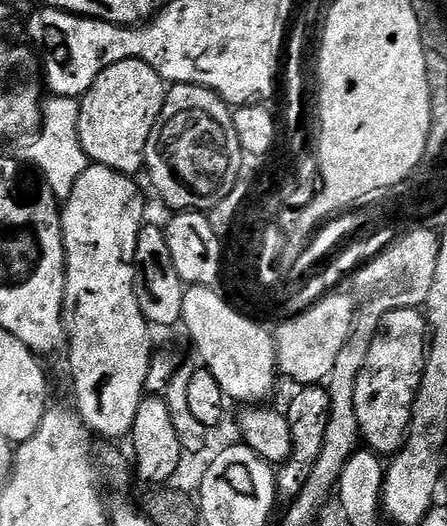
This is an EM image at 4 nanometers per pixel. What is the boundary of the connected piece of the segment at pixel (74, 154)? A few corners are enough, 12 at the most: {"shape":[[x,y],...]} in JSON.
{"shape":[[49,96],[27,160],[61,203],[90,164],[80,102]]}

